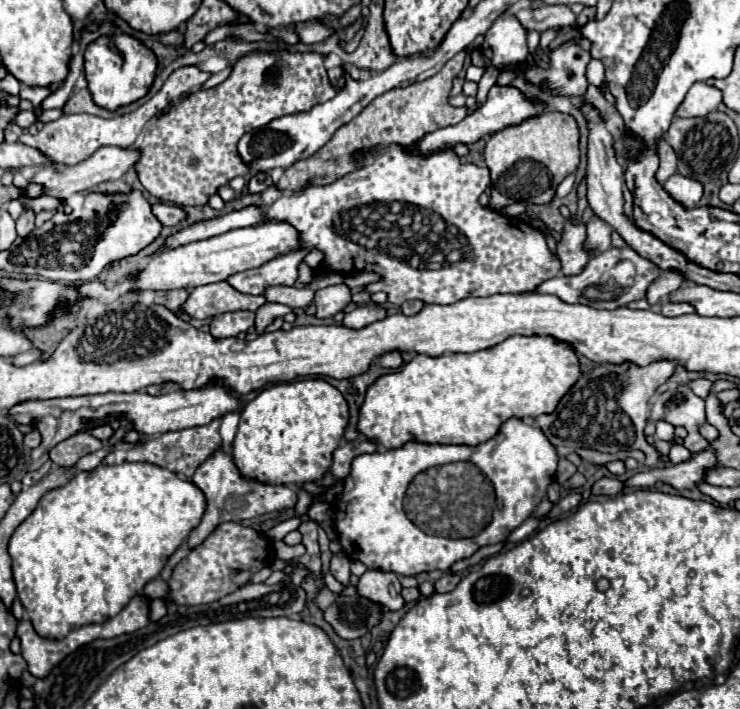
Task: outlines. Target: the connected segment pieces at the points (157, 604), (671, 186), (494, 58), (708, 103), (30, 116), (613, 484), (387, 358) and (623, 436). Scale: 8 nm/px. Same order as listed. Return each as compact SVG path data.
M154 599L150 601L150 619L158 621L166 615L166 601L164 599Z
M674 173L666 183L664 189L670 193L674 201L678 201L686 209L694 209L698 201L704 195L704 187L700 183L694 183L694 179L686 179L678 173Z
M506 13L486 31L480 51L496 69L508 69L516 63L524 63L528 59L526 29L518 23L518 19L514 19L514 15Z
M700 81L690 87L684 101L676 109L676 115L678 117L702 117L702 115L708 115L710 111L716 111L720 101L722 101L720 89Z
M38 105L34 111L20 111L20 113L16 115L16 119L14 119L14 121L16 121L20 127L30 127L32 123L36 123L36 121L38 121L40 113L42 113L42 109L40 109L40 105Z
M598 479L594 485L592 485L592 495L616 495L620 493L624 487L622 487L622 481L618 479Z
M390 351L390 353L384 353L378 357L378 363L382 367L388 367L388 369L398 369L402 365L402 357L398 351Z
M660 359L646 367L634 365L630 361L624 361L620 365L600 363L590 373L582 373L578 377L578 381L570 387L570 391L560 399L554 413L546 413L538 417L538 427L544 431L544 435L550 439L554 447L558 447L562 439L562 445L572 447L572 449L590 447L590 449L604 451L604 453L618 453L622 449L642 449L646 453L646 467L656 467L662 463L660 453L658 449L654 449L650 443L644 441L644 427L648 421L648 399L654 395L658 385L670 379L674 369L676 369L676 361L672 359Z

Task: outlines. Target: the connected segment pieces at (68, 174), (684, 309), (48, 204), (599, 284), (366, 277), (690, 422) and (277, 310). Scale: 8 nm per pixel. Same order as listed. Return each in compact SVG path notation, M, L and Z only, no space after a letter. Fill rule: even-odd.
M106 145L76 165L52 165L50 169L36 173L34 179L38 179L38 183L46 183L46 187L58 187L58 191L62 191L62 197L66 199L76 191L84 193L84 191L90 191L98 183L104 183L110 179L120 179L124 173L128 173L130 169L136 167L138 159L140 159L140 149L136 145L132 145L132 147Z
M664 301L662 305L656 305L652 309L658 311L658 313L662 313L662 315L666 315L666 317L678 317L678 315L694 313L696 311L690 303L670 303L670 301Z
M42 197L38 199L38 203L26 203L26 207L32 207L34 213L40 213L44 209L58 209L62 203L58 203L56 197Z
M610 247L606 249L604 253L598 253L594 259L590 259L590 263L586 265L586 269L580 273L580 275L572 275L572 277L566 277L566 275L560 275L560 277L554 277L554 279L548 279L546 283L542 283L538 287L538 293L548 293L548 295L556 295L558 299L562 299L564 303L582 303L582 305L588 305L588 307L594 307L594 309L618 309L618 307L624 307L628 305L630 301L636 301L636 299L644 299L646 297L646 289L660 277L662 269L658 265L654 265L650 259L644 259L640 257L632 247ZM620 261L630 261L634 263L636 267L636 275L634 275L634 281L630 287L620 287L618 289L618 283L614 277L610 277L610 271L616 267L616 263Z
M364 271L364 273L356 273L356 275L346 275L346 277L344 277L344 283L352 289L352 293L360 293L366 285L370 285L370 283L374 283L374 281L380 281L380 279L382 279L382 275Z
M678 385L672 387L668 391L664 391L662 395L656 397L656 403L652 405L652 413L650 419L658 421L658 419L666 419L670 421L674 427L682 425L688 429L688 437L684 439L684 445L692 451L704 451L708 449L708 441L698 433L698 427L706 421L704 415L704 399L698 397L690 387L686 385Z
M264 303L258 311L256 311L256 329L258 333L262 333L276 317L282 317L288 313L286 305L280 303Z

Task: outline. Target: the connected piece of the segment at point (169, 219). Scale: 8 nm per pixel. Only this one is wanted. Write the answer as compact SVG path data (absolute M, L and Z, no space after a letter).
M156 203L156 205L152 205L152 213L154 213L154 217L162 225L178 225L186 217L186 213L180 207L168 205L168 203Z

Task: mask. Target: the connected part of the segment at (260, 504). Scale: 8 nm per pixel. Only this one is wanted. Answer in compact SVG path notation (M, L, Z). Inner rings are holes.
M222 447L216 449L194 473L192 483L196 487L202 489L202 493L206 495L206 513L200 521L198 527L192 529L190 537L188 537L188 547L194 549L198 543L202 543L202 539L206 539L206 535L210 535L210 531L214 531L214 527L218 523L226 523L226 521L236 521L240 523L242 519L252 519L264 513L272 513L272 511L280 511L280 509L290 509L296 505L296 491L288 485L270 485L270 483L260 483L256 479L248 479L242 477L238 467L234 465L234 459L228 451L224 451Z

